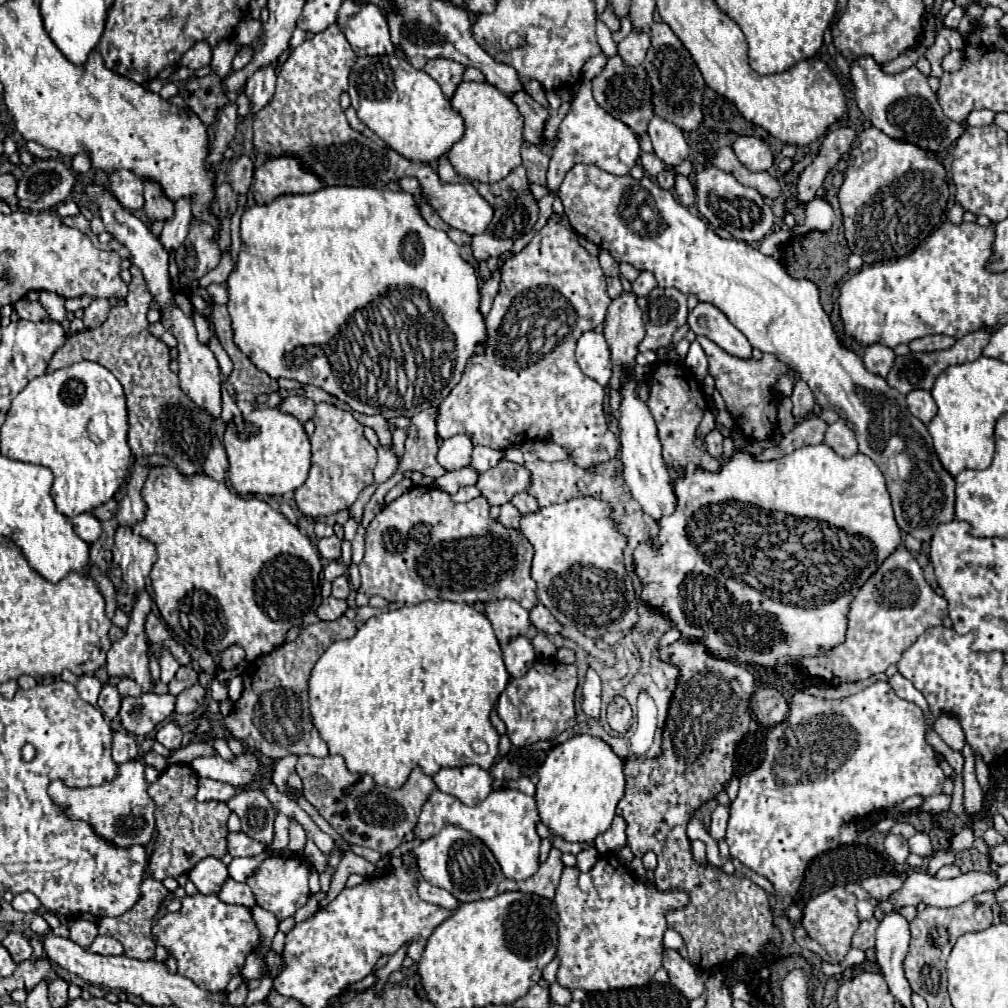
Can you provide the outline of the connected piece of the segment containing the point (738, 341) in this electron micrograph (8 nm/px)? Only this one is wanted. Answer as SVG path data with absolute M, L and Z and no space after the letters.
M698 302L698 306L688 314L688 326L696 336L710 338L732 356L752 356L752 346L746 340L746 336L736 326L732 326L726 314L718 310L714 304Z

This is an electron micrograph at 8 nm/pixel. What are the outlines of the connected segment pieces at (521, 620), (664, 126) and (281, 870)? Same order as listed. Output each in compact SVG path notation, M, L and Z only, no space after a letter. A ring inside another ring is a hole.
M504 598L486 602L486 618L492 622L500 644L506 644L512 636L526 634L526 626L530 624L528 610L522 608L516 600Z
M654 116L648 124L648 136L654 144L654 154L668 166L676 166L688 156L686 138L676 124Z
M266 856L266 860L256 868L256 872L248 876L246 884L252 888L256 904L272 912L278 918L278 922L282 922L284 918L290 918L298 908L302 908L308 902L310 898L308 874L310 874L310 866L304 860L304 856Z

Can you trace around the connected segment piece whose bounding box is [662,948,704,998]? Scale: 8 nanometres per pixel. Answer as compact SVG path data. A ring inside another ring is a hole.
M666 948L662 954L662 968L670 976L670 984L676 986L686 998L696 998L704 992L704 978L702 974L676 950Z

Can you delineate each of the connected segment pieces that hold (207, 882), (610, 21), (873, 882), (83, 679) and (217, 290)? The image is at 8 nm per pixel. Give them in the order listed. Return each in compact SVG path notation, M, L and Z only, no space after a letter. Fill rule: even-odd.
M204 858L200 860L188 874L188 878L194 882L198 892L202 894L218 894L222 884L228 880L228 868L218 858Z
M606 6L606 10L602 12L600 20L602 20L602 22L604 22L612 32L618 32L618 30L620 30L620 20L614 16L614 12L612 12L610 6Z
M872 876L872 878L866 878L862 882L862 888L872 896L876 898L878 902L886 902L892 898L894 892L898 892L902 888L904 880L900 876Z
M80 676L78 678L78 684L76 684L76 690L80 694L82 700L86 700L88 704L96 706L96 700L98 700L98 694L100 694L100 680L94 678L94 676Z
M210 284L210 286L206 286L206 292L212 298L212 302L216 302L216 304L226 304L226 300L228 300L224 284Z

